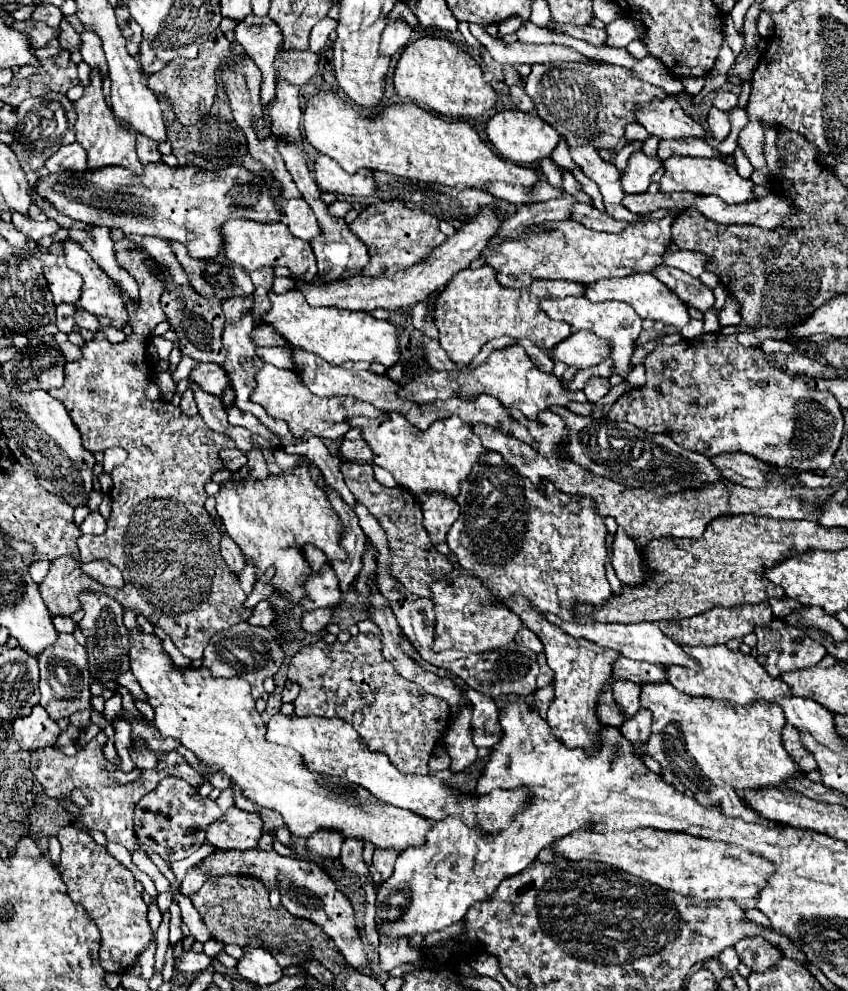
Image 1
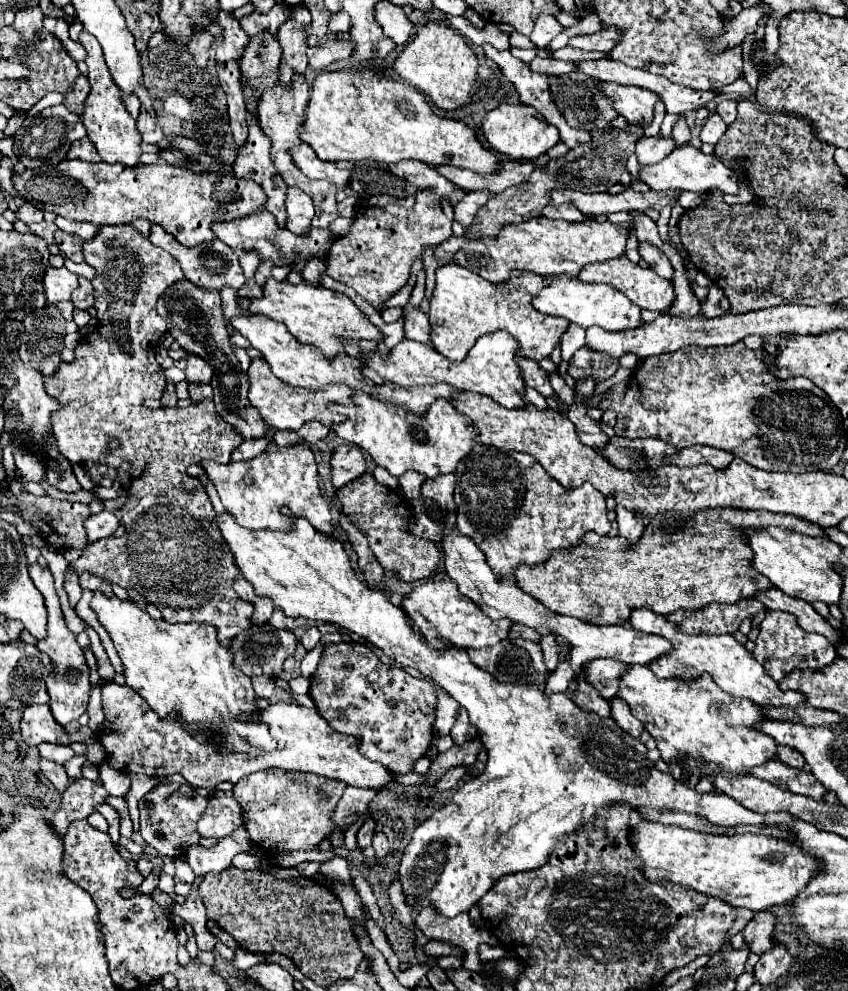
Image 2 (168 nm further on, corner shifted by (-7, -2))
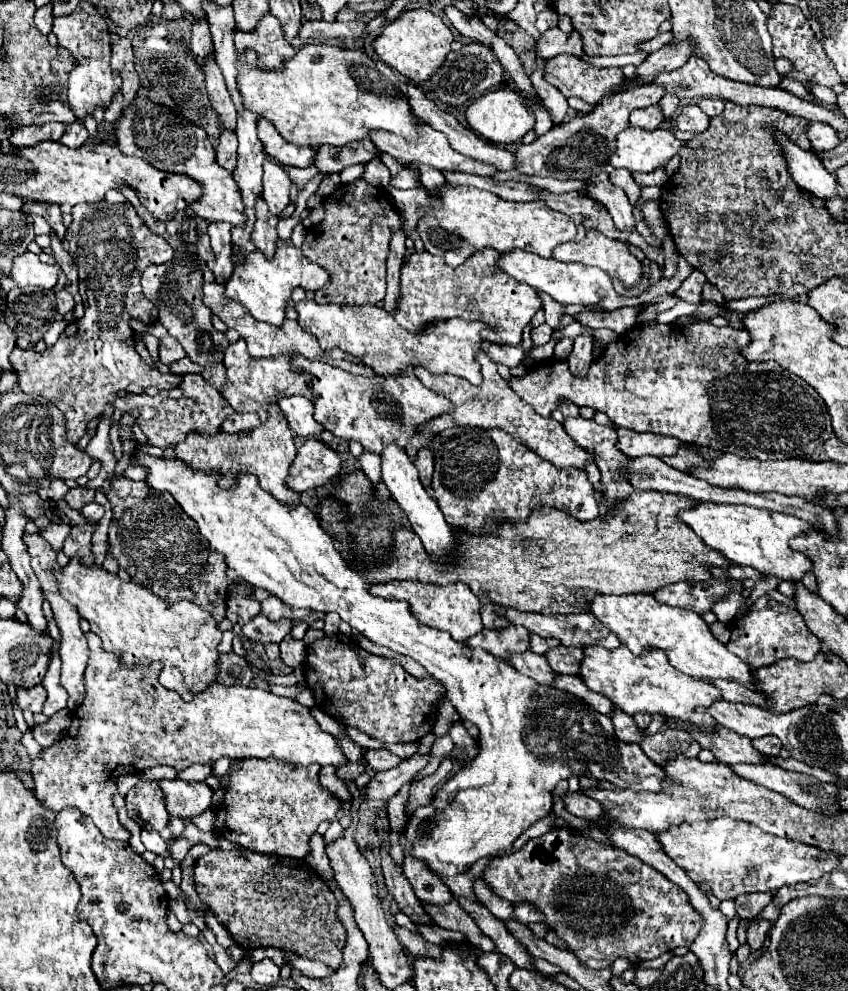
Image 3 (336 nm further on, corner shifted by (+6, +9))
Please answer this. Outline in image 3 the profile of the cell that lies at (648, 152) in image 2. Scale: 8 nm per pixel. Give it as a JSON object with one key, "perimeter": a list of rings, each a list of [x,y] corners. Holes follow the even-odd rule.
{"perimeter":[[[648,106],[648,108],[640,108],[638,112],[630,114],[630,126],[634,128],[642,128],[642,130],[656,130],[658,126],[662,126],[664,116],[662,110],[658,106]]]}

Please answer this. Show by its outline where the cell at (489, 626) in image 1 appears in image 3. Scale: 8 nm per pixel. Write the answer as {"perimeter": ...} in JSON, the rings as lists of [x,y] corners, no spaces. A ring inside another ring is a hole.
{"perimeter":[[[390,580],[382,584],[372,584],[370,592],[382,598],[394,598],[394,600],[406,600],[412,606],[412,614],[426,626],[438,628],[448,632],[454,640],[468,640],[476,632],[482,632],[482,618],[480,618],[480,600],[472,594],[472,590],[466,584],[450,584],[450,586],[436,586],[436,584],[422,584],[412,580]]]}

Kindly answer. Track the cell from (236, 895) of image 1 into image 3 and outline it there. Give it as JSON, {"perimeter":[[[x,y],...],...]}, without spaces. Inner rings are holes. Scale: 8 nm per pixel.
{"perimeter":[[[210,850],[206,856],[196,860],[194,882],[200,898],[206,900],[210,910],[228,928],[238,946],[246,950],[272,946],[310,960],[320,960],[328,968],[338,970],[338,964],[342,962],[342,948],[346,936],[342,924],[336,918],[336,898],[322,882],[322,878],[304,860],[290,860],[274,854],[256,854],[250,850],[246,852]]]}

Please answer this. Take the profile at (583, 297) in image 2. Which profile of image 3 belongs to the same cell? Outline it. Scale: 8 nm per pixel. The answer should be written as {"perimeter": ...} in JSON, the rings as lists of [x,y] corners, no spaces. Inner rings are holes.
{"perimeter":[[[512,250],[500,256],[498,266],[512,276],[518,282],[524,282],[528,286],[532,286],[538,292],[546,292],[550,294],[556,302],[560,302],[562,306],[570,306],[570,304],[580,304],[580,306],[600,306],[602,310],[610,312],[610,310],[618,310],[622,307],[637,306],[642,303],[649,303],[652,298],[664,296],[664,294],[672,294],[674,290],[680,288],[680,284],[684,282],[684,278],[688,278],[692,274],[692,266],[686,262],[686,258],[680,256],[678,260],[678,272],[674,278],[660,278],[654,286],[639,296],[624,296],[618,294],[612,286],[610,276],[604,270],[598,270],[594,266],[584,266],[584,264],[566,264],[566,262],[558,262],[554,258],[540,258],[538,254],[530,254],[526,250]]]}

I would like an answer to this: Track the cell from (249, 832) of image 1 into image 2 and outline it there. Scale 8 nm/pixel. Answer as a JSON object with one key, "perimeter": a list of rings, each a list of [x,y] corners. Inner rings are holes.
{"perimeter":[[[231,795],[213,797],[197,823],[197,831],[203,837],[221,839],[243,825],[243,815],[239,803]]]}

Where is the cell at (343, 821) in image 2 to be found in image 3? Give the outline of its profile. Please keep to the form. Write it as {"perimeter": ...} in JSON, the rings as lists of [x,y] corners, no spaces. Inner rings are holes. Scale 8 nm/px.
{"perimeter":[[[346,764],[346,766],[340,766],[336,770],[336,776],[342,780],[342,782],[350,782],[350,780],[356,780],[356,776],[360,776],[364,772],[364,766],[362,764]]]}

